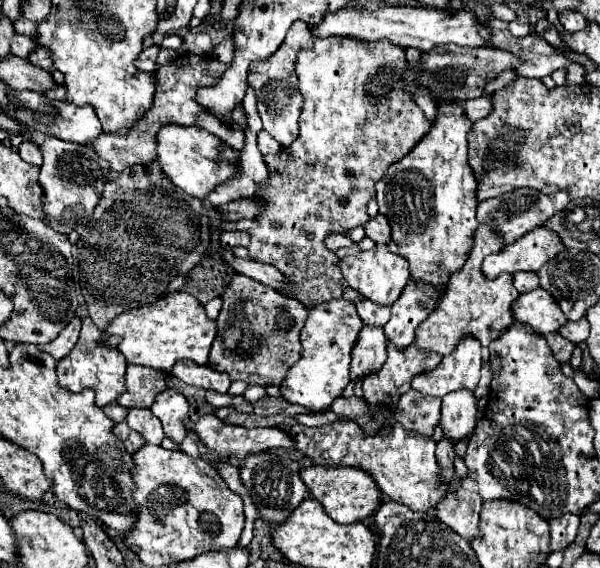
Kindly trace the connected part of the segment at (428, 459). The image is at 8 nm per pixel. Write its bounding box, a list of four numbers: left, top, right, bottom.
[281,421,449,511]

